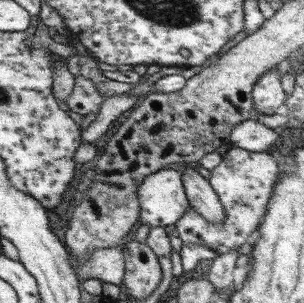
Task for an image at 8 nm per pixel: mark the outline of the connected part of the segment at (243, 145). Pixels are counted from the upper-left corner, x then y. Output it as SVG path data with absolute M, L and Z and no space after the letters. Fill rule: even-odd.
M248 119L234 125L230 131L229 143L232 147L256 153L272 148L278 138L277 130L265 126L256 119Z

